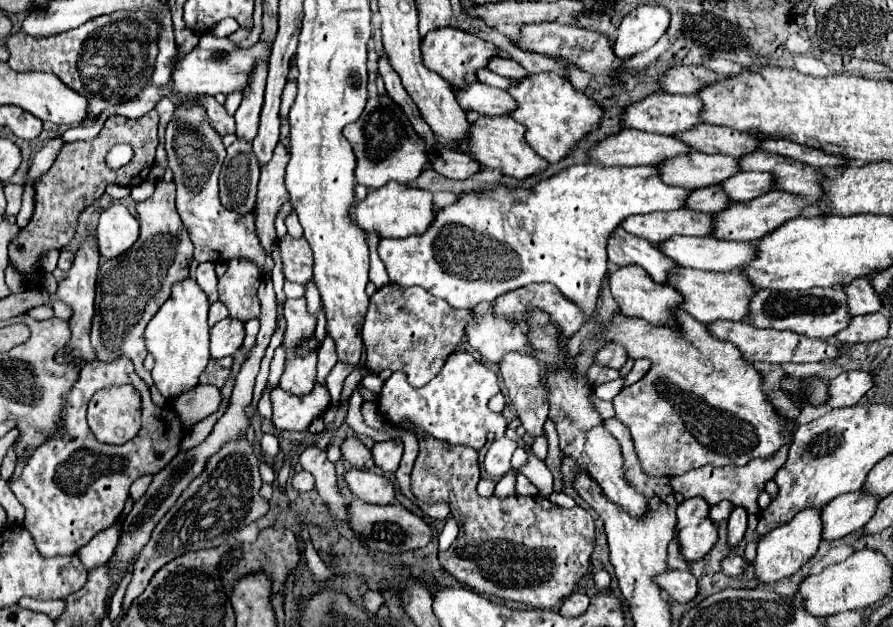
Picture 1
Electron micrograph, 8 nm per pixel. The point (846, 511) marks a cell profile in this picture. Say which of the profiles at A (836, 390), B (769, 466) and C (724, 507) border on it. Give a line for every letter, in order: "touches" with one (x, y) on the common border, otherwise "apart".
A: apart
B: apart
C: apart

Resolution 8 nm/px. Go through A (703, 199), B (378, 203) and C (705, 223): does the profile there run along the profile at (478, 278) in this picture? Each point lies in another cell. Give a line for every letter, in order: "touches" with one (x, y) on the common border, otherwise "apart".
A: touches (686, 198)
B: touches (414, 234)
C: touches (650, 212)

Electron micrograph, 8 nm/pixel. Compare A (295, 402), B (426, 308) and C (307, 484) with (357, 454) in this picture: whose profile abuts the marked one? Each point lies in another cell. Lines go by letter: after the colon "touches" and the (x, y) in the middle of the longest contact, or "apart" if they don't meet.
A: apart
B: apart
C: apart

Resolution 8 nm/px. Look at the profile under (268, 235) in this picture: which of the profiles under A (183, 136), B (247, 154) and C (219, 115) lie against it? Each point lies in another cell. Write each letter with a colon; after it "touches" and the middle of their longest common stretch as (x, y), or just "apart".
A: touches (256, 232)
B: touches (257, 188)
C: apart

